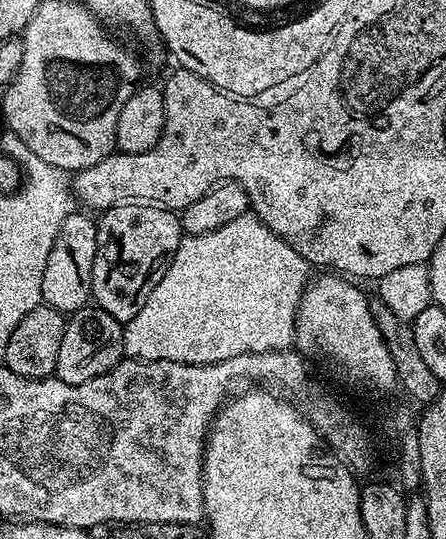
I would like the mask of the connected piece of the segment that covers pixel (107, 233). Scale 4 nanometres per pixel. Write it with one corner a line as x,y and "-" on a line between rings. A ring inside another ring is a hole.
119,204
113,208
103,209
96,226
96,253
92,271
92,300
95,307
106,310
116,320
126,322
142,310
150,290
162,282
162,274
170,266
174,254
180,245
182,229
180,218
175,211
154,204

